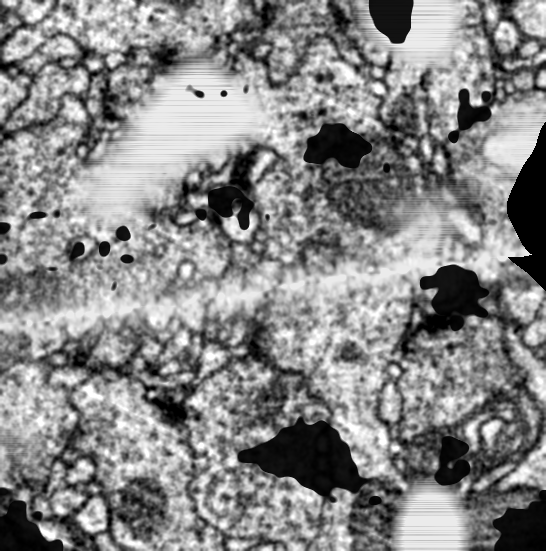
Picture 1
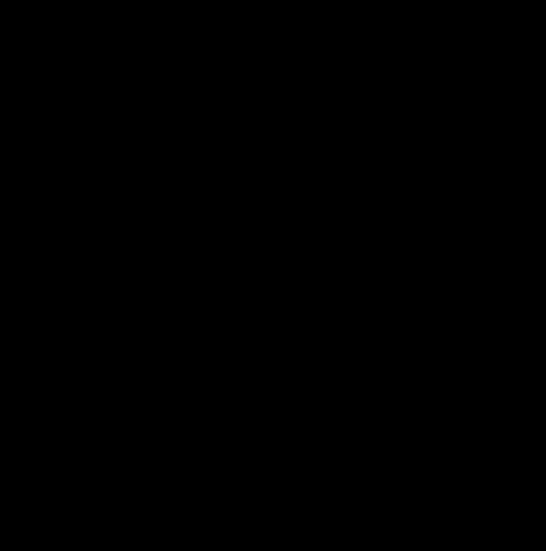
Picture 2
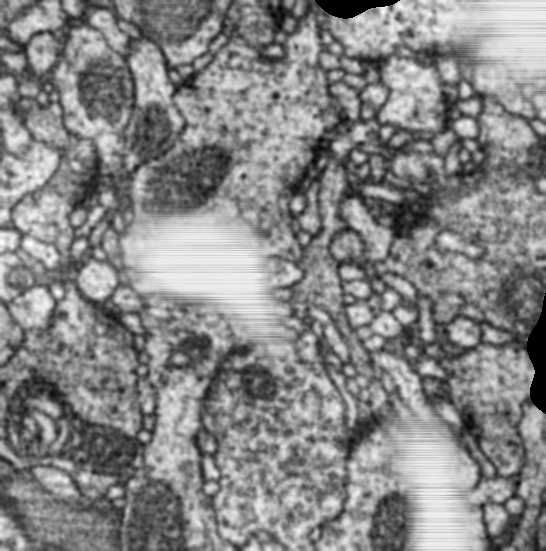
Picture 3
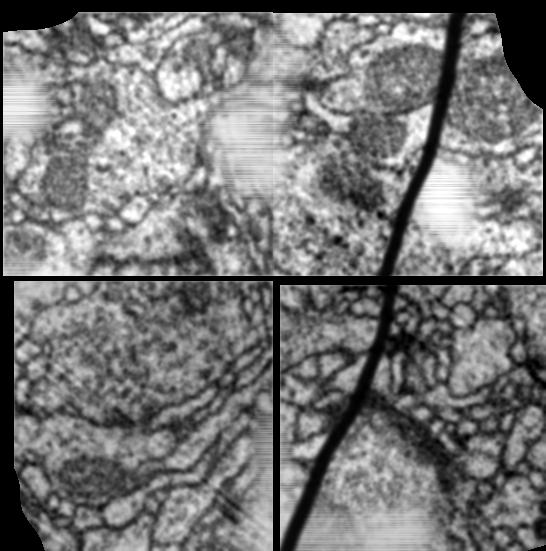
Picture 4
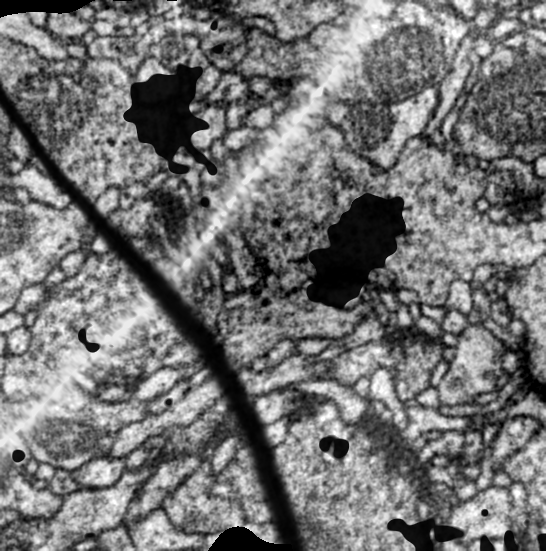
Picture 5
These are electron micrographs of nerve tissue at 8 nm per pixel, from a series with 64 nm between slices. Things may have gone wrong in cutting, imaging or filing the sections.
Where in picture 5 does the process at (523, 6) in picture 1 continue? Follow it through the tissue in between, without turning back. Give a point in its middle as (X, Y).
(464, 0)

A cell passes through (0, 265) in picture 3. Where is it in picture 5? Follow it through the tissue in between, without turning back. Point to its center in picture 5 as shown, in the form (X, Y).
(173, 52)

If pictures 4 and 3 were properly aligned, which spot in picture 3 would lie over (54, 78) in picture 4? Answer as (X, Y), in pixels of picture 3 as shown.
(0, 425)

